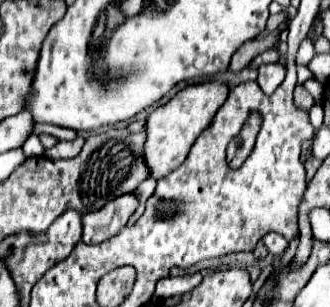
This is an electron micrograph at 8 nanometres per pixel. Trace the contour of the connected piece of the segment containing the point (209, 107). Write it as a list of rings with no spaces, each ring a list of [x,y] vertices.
[[[222,80],[192,84],[192,86],[186,86],[184,90],[180,90],[170,102],[156,108],[148,116],[148,122],[146,122],[148,140],[144,144],[144,156],[146,156],[146,164],[150,166],[154,178],[166,176],[168,172],[176,170],[186,160],[186,154],[190,152],[196,138],[210,126],[218,108],[226,102],[228,92],[230,92],[230,88]]]

